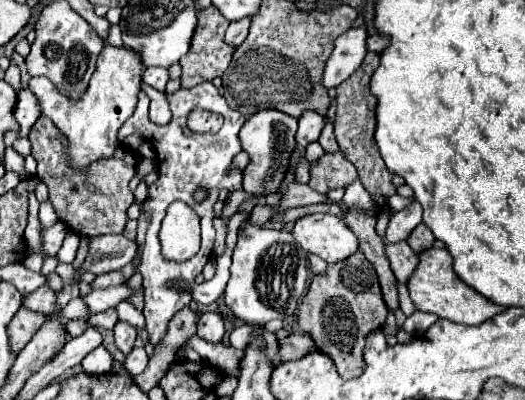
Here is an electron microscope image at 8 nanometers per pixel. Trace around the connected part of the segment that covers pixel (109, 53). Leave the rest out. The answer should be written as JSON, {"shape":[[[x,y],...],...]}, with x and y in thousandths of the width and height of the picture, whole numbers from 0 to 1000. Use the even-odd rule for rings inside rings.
{"shape":[[[202,113],[183,153],[183,178],[171,198],[171,213],[152,248],[130,248],[88,193],[57,198],[53,218],[72,243],[80,288],[99,298],[103,313],[114,323],[114,333],[130,353],[130,368],[126,368],[130,413],[141,428],[160,428],[171,408],[217,388],[217,378],[229,363],[225,328],[232,308],[251,288],[263,258],[270,178],[274,178],[274,163],[263,133],[240,118],[225,123],[225,118]]]}

